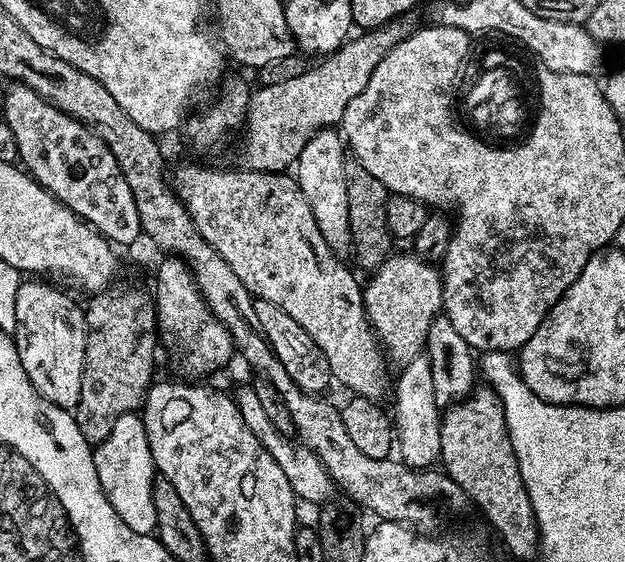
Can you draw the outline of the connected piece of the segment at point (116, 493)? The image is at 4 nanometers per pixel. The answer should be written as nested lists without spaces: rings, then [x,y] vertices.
[[[136,412],[119,416],[108,437],[95,445],[92,457],[94,470],[98,470],[98,482],[118,518],[122,518],[122,522],[126,522],[126,526],[138,534],[153,535],[156,531],[156,515],[152,483],[158,478],[158,473],[143,419]]]

